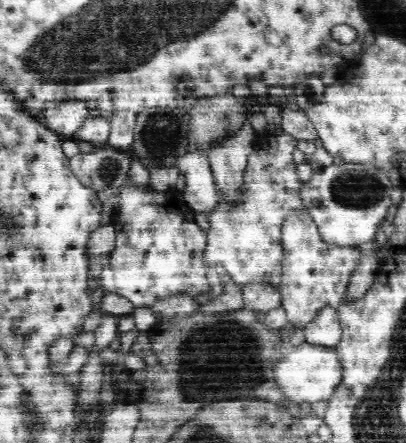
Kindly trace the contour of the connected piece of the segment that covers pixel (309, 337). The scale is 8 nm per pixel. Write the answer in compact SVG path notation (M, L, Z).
M326 306L305 327L305 342L326 348L335 348L341 340L341 325L337 310Z

